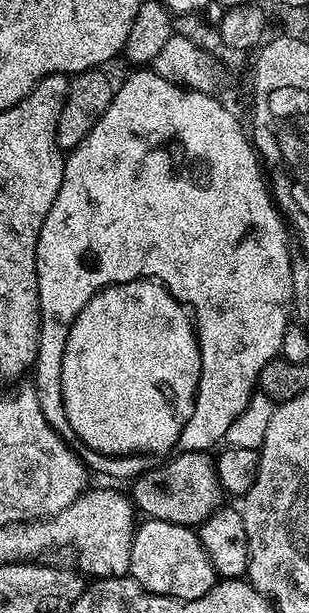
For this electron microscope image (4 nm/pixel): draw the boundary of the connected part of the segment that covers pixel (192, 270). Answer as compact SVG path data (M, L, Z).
M137 67L132 70L133 74L126 79L122 85L118 84L113 91L113 98L107 107L107 111L103 111L103 115L95 123L95 127L91 127L91 131L87 131L87 135L73 149L68 150L65 157L65 170L63 171L63 183L59 183L59 195L55 195L55 203L51 203L51 211L47 211L47 219L43 219L43 227L37 236L37 282L39 283L39 311L41 312L41 322L39 323L39 351L37 352L37 362L31 370L31 383L36 389L45 389L47 397L49 397L49 405L57 407L59 415L67 415L67 411L63 407L63 391L60 389L61 372L63 371L63 347L67 343L67 335L71 331L71 323L75 323L75 319L79 315L79 311L83 311L83 307L96 293L101 289L106 289L109 285L118 285L119 283L127 283L128 281L139 281L142 279L152 279L160 281L162 285L168 289L169 294L175 300L180 301L186 306L191 314L193 327L197 331L197 346L199 347L199 355L201 356L201 370L199 371L199 383L197 384L197 394L195 395L195 405L191 411L191 417L187 419L185 430L181 432L181 437L185 441L191 441L191 453L197 453L197 441L209 441L214 447L220 446L224 442L227 435L227 427L231 427L231 423L235 423L235 419L239 417L239 411L243 411L243 407L247 407L247 403L253 397L255 390L258 388L257 380L263 371L263 367L267 367L269 361L274 360L278 356L277 353L281 349L281 344L285 341L285 332L289 329L289 321L291 322L291 302L293 300L293 284L291 283L291 259L289 258L289 242L290 234L285 234L287 230L286 222L283 220L282 214L279 212L278 206L275 204L275 198L271 192L270 186L267 184L267 177L261 174L263 170L263 162L253 147L250 134L247 132L246 126L237 122L237 117L224 105L221 101L216 101L213 93L201 93L197 89L182 88L167 79L161 78L154 73L152 68Z

